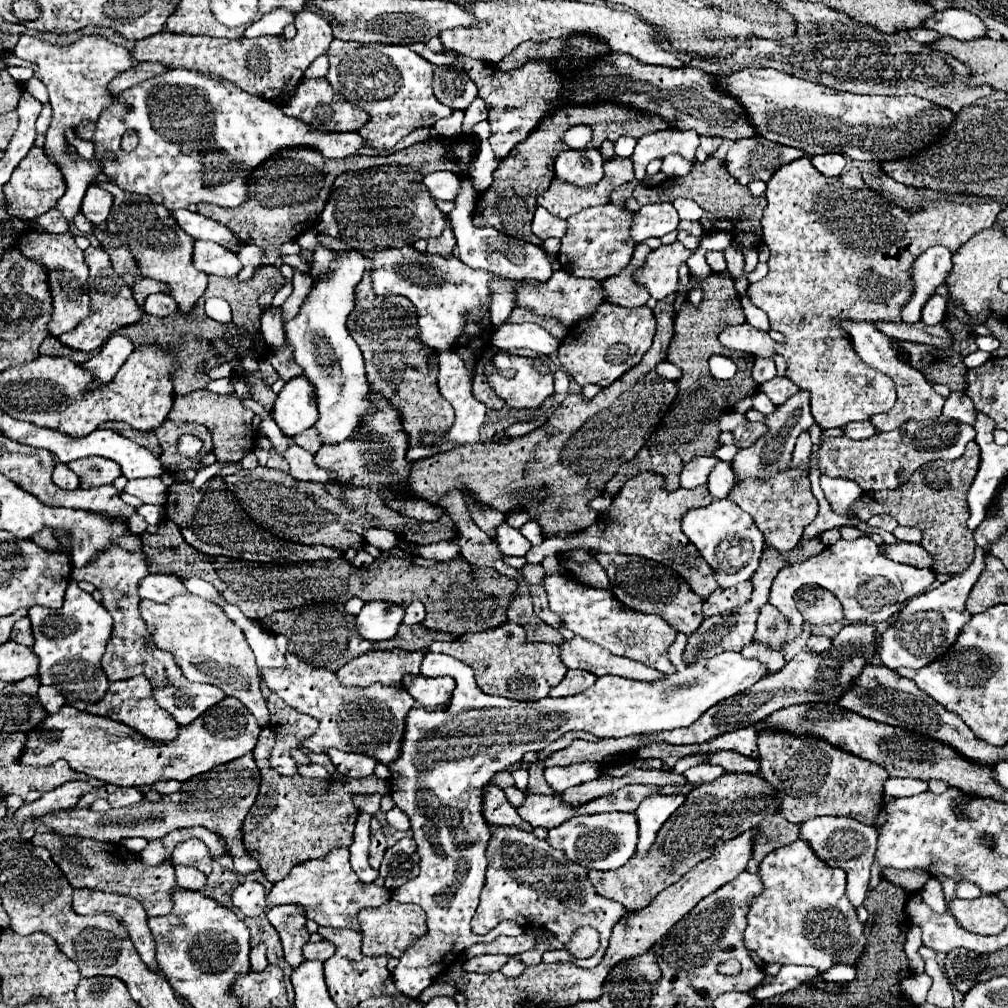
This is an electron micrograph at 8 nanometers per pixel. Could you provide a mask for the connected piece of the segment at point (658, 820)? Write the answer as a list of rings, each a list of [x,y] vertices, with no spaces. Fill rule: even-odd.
[[[654,794],[652,798],[646,798],[646,802],[642,802],[636,808],[638,826],[640,826],[640,838],[638,838],[638,850],[636,850],[638,858],[644,858],[648,854],[658,830],[682,802],[684,802],[684,796],[680,794],[678,796]]]

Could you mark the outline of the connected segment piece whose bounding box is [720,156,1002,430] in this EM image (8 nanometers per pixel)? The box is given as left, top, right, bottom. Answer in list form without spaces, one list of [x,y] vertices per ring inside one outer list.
[[[808,156],[788,162],[772,174],[766,184],[766,200],[768,206],[762,216],[762,240],[770,248],[770,272],[760,282],[750,284],[748,294],[752,304],[768,314],[772,330],[782,332],[786,342],[774,342],[768,332],[762,332],[750,324],[724,328],[720,332],[720,342],[730,350],[742,350],[754,356],[772,358],[774,354],[782,354],[786,358],[786,377],[799,388],[810,392],[810,408],[822,430],[870,420],[872,414],[890,412],[896,404],[894,382],[858,358],[848,332],[844,332],[836,320],[900,320],[900,306],[912,292],[908,278],[912,262],[936,244],[956,252],[976,232],[990,228],[1002,206],[998,202],[950,202],[934,198],[928,208],[922,208],[920,212],[906,212],[886,198],[880,198],[878,192],[870,190],[858,168],[826,178],[814,170]]]

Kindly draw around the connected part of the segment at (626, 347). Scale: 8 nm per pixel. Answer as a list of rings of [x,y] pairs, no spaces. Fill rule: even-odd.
[[[604,304],[596,310],[596,314],[584,324],[574,324],[568,330],[568,336],[562,340],[558,348],[558,358],[564,370],[580,384],[598,384],[610,386],[624,372],[634,368],[646,350],[652,346],[656,330],[654,314],[648,306],[640,308],[622,308],[616,304]]]

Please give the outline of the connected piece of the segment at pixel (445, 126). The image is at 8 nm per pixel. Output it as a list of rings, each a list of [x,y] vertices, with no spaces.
[[[454,110],[450,117],[440,119],[434,127],[439,136],[445,138],[454,138],[459,136],[462,132],[462,121],[464,118],[464,111]]]

